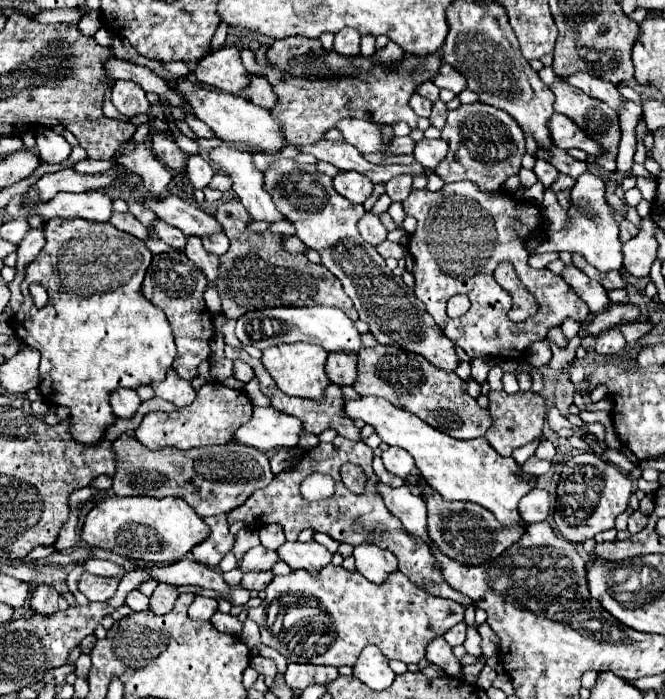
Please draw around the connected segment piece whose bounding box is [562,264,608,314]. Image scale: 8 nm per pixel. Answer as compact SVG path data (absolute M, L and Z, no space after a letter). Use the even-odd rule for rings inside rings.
M566 264L564 270L562 270L562 278L588 304L592 314L598 314L598 312L602 312L608 306L608 294L600 286L600 282L590 280L584 272L576 270L576 266Z

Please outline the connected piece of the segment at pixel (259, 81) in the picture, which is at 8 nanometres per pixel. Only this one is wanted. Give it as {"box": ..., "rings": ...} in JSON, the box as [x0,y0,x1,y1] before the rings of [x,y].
{"box":[244,76,278,108],"rings":[[[252,76],[252,82],[244,90],[244,96],[250,102],[254,102],[258,106],[264,106],[264,108],[274,108],[276,100],[278,100],[278,96],[274,94],[270,82],[266,78],[262,78],[262,76]]]}

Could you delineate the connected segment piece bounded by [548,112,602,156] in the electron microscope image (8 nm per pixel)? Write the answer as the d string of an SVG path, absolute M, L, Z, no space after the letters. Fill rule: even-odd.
M552 114L552 118L548 120L548 132L554 146L560 150L580 148L590 156L602 154L602 148L596 142L590 142L590 138L586 138L586 134L570 118L564 118L564 114Z

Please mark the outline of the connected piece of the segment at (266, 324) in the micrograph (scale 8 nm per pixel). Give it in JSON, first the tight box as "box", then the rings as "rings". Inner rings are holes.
{"box":[236,306,362,352],"rings":[[[304,306],[304,308],[264,308],[252,310],[236,320],[236,338],[242,344],[250,344],[254,348],[266,350],[270,346],[278,346],[282,342],[312,342],[322,346],[326,352],[336,350],[352,350],[358,352],[362,342],[360,334],[354,328],[354,322],[336,308],[330,306]]]}

